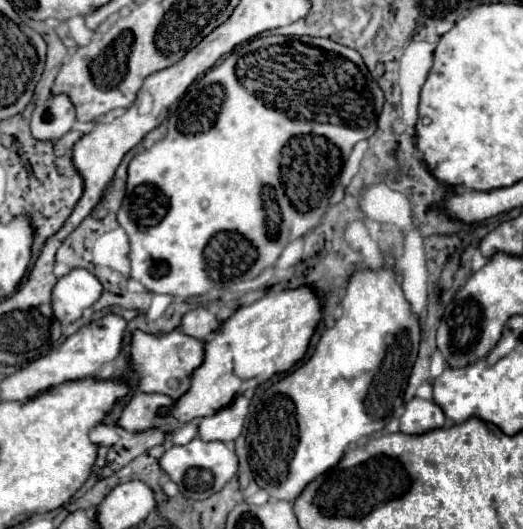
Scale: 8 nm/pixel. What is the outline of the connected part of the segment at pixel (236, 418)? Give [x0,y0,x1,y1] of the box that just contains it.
[199,395,251,443]

